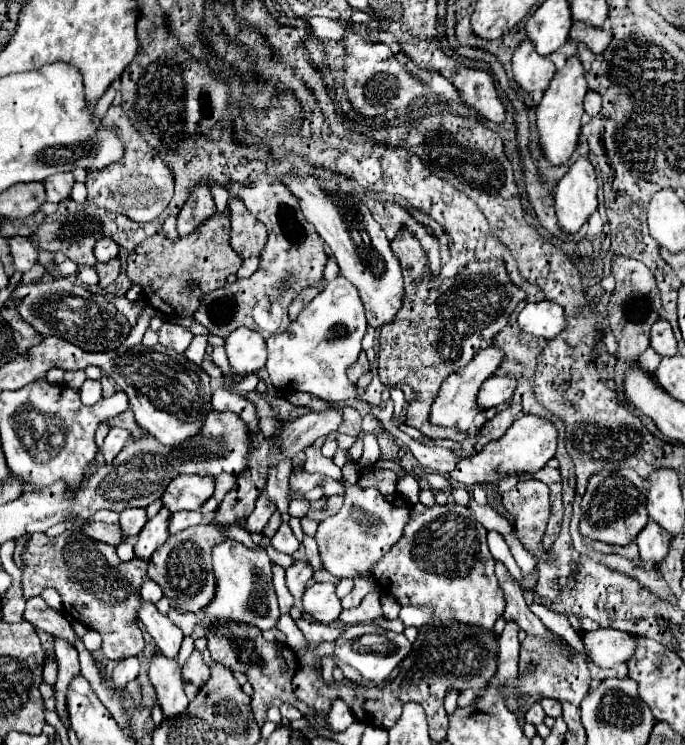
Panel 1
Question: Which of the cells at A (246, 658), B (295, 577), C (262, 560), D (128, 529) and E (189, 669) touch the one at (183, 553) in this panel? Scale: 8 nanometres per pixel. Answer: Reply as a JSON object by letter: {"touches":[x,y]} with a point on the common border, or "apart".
{"A":"apart","B":"apart","C":{"touches":[214,573]},"D":"apart","E":"apart"}

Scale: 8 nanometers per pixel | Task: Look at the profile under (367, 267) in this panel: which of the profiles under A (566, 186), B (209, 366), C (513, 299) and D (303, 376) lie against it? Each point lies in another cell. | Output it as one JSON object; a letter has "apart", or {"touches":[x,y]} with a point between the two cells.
{"A":"apart","B":"apart","C":{"touches":[403,285]},"D":{"touches":[359,296]}}

